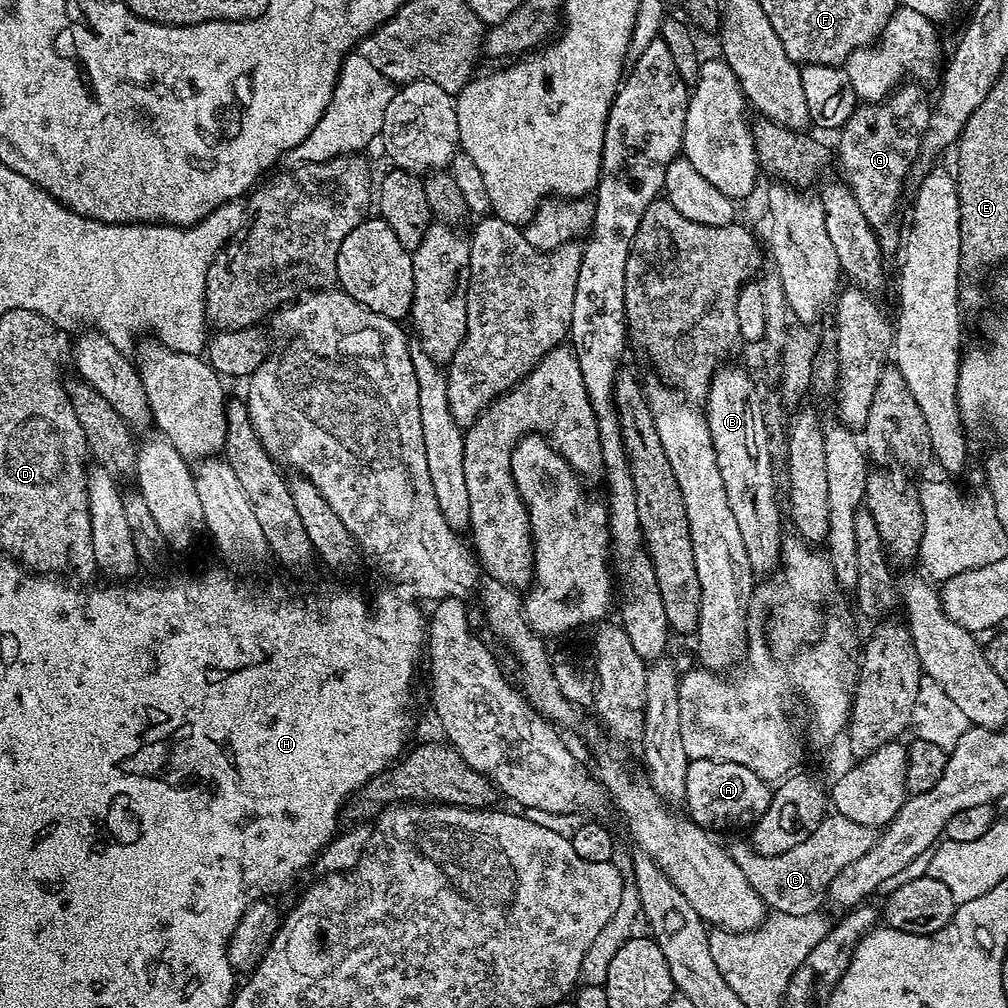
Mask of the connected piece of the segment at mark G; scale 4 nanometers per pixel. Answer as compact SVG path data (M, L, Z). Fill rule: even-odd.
M904 82L891 92L885 100L875 102L864 102L853 110L850 118L839 129L840 141L834 146L834 160L840 163L839 175L847 184L862 214L866 216L866 222L876 232L876 239L880 241L881 249L891 254L897 251L898 236L896 240L896 228L892 223L896 220L896 211L900 208L900 199L904 196L904 183L908 180L908 171L912 163L922 155L921 141L928 130L928 123L931 120L933 109L930 107L930 100L924 97L916 82Z

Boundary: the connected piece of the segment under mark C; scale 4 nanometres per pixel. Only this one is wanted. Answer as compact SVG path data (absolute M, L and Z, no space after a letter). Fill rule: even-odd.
M839 814L825 815L824 820L799 846L786 850L786 854L767 856L757 852L751 843L727 845L728 853L734 858L738 870L746 874L746 882L754 886L754 890L764 899L765 905L773 911L784 914L810 914L821 911L828 895L830 882L846 866L858 862L862 854L876 844L877 833L858 822L850 822L850 818Z

